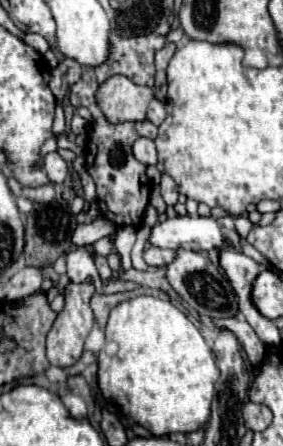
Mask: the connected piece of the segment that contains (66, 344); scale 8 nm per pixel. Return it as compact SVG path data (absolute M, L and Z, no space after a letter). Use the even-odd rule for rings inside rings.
M83 282L80 284L67 284L65 286L65 308L59 312L53 328L47 334L47 358L53 366L73 366L85 348L85 338L91 332L91 326L95 322L93 310L91 310L90 299L95 293L93 282Z

